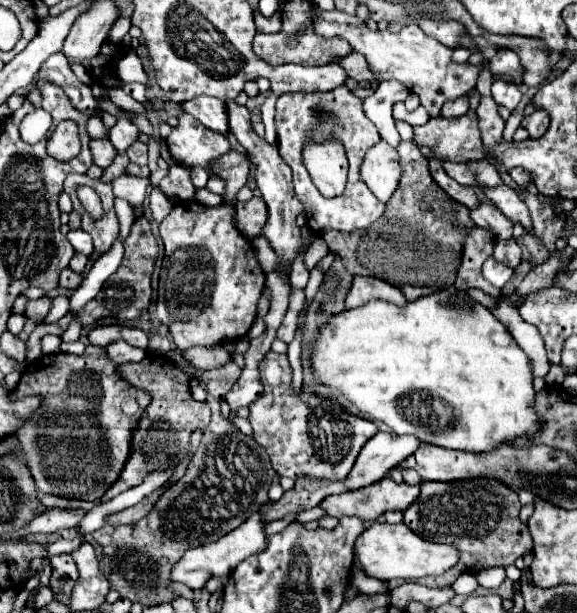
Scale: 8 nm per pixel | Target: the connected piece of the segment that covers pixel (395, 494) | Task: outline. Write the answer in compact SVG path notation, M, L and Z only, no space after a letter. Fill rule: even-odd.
M386 476L380 482L364 486L360 490L326 496L320 502L320 508L328 516L340 518L346 514L354 514L366 522L372 522L386 510L406 510L410 502L418 498L418 492L420 486L396 484L390 476Z

